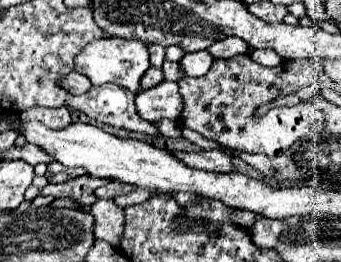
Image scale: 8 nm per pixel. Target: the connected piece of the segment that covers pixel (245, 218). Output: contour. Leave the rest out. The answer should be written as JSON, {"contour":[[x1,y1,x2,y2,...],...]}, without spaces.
{"contour":[[234,212,232,214,232,218,230,218,230,222,232,224,238,224,238,226,242,226,242,228,246,228,246,230,250,230,250,226,256,222,256,216,252,214,252,212]]}

